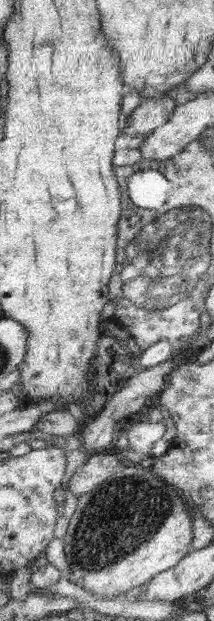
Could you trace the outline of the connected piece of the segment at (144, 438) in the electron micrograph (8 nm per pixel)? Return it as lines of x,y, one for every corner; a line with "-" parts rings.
126,420
122,425
127,433
129,441
129,449
135,453
147,453
151,455
151,448
157,440
161,440
165,436
165,422
140,422

